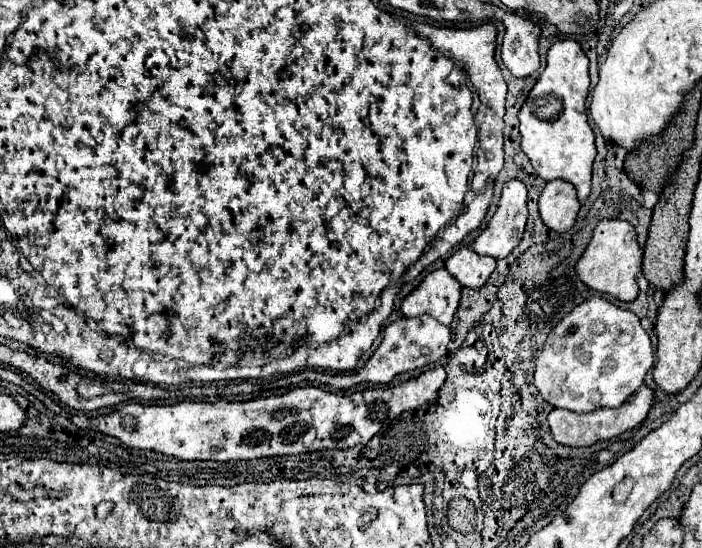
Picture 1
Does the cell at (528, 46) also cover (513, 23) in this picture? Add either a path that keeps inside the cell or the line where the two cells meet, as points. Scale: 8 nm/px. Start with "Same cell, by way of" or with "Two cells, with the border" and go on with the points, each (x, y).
Same cell, by way of (529, 43)

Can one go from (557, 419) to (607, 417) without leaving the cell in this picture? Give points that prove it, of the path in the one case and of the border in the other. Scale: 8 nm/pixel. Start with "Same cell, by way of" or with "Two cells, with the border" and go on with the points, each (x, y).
Same cell, by way of (582, 418)

